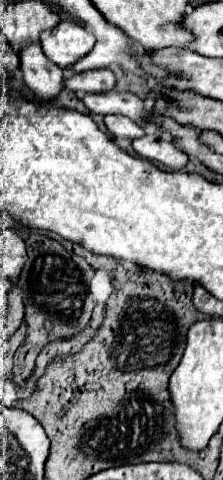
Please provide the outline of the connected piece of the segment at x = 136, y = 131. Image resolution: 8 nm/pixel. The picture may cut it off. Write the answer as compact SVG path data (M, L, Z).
M105 116L105 126L107 126L109 134L115 138L135 140L145 134L145 130L137 124L133 124L133 120L129 120L127 116Z

